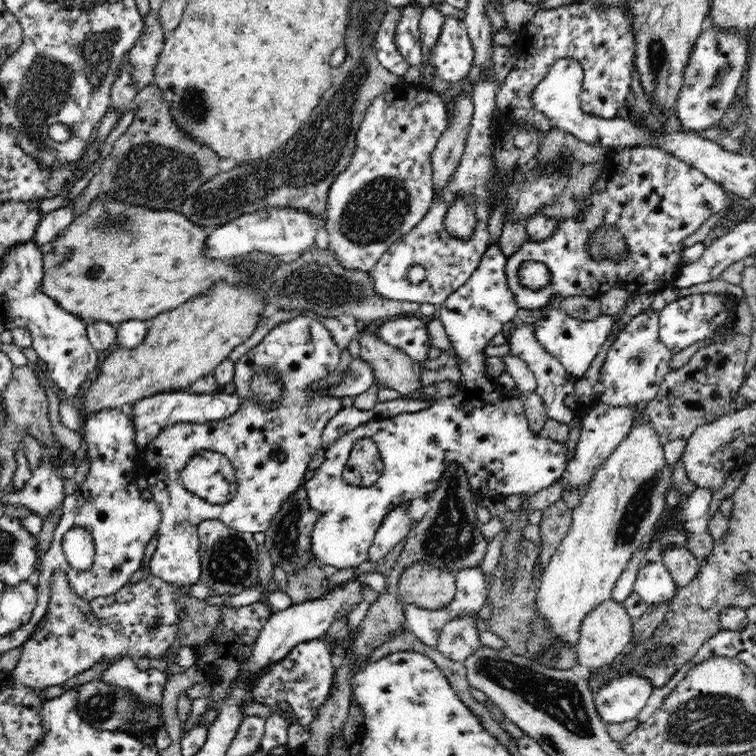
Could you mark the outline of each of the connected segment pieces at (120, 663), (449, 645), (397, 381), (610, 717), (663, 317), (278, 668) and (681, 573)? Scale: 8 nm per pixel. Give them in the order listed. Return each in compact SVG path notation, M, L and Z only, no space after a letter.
M122 657L107 668L99 680L121 686L143 704L152 706L156 702L161 704L167 677L158 669L140 669L136 665L136 658Z
M478 615L452 619L440 631L436 648L444 657L453 661L464 661L478 646L480 636L474 625Z
M363 329L356 336L360 343L360 359L371 364L378 385L394 389L403 396L420 390L423 368L418 360L382 341L378 332L374 334Z
M624 673L593 693L592 700L604 723L620 724L636 719L637 714L646 706L652 691L652 685L646 678Z
M700 293L678 297L659 314L660 341L672 354L678 354L698 343L710 339L712 343L726 344L736 338L735 309L738 298L726 293Z
M321 637L296 644L286 654L286 658L272 662L270 666L258 670L258 674L252 674L246 680L246 685L248 685L250 700L264 706L271 706L273 711L278 711L276 706L284 703L294 720L306 728L315 720L318 708L328 698L334 680L334 672L331 646Z
M682 544L664 548L661 558L678 587L690 584L694 580L695 574L698 574L698 568L702 565L695 554L692 554L689 548Z

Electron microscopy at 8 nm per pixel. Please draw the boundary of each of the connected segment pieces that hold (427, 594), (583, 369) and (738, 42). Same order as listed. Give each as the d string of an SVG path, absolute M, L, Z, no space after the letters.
M424 562L406 566L398 578L398 595L402 603L432 610L448 606L456 595L455 575Z
M546 306L540 309L540 318L533 324L533 329L540 345L558 359L558 362L561 362L568 374L578 378L590 370L592 361L609 338L613 324L613 318L609 315L602 315L598 320L592 320L592 322L584 322L570 317L560 308Z
M709 23L697 38L678 97L678 119L686 128L704 130L724 117L734 100L748 61L748 41L740 33L718 33Z

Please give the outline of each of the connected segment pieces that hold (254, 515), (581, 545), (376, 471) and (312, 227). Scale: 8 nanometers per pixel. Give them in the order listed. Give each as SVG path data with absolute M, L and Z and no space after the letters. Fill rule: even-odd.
M301 315L293 320L284 321L274 326L257 346L234 362L232 384L234 394L240 397L240 408L232 416L204 424L180 423L169 426L150 442L150 446L142 453L141 474L145 474L145 480L141 486L150 490L152 498L157 501L161 510L157 548L149 565L149 570L154 576L179 587L200 583L202 567L198 525L205 520L216 519L227 527L250 534L265 532L286 498L304 484L308 462L318 450L323 449L322 433L327 422L342 410L342 398L331 394L332 387L313 388L315 383L327 379L328 375L336 370L340 355L340 348L319 320ZM206 450L221 453L234 465L238 479L237 493L226 504L207 503L186 491L176 479L194 454Z
M640 399L630 404L630 407L634 407L634 426L630 428L630 432L622 438L620 445L606 458L592 477L578 506L572 509L572 524L540 576L537 620L543 622L544 625L548 624L553 633L567 644L577 644L582 618L594 606L598 606L606 598L611 598L616 581L624 572L628 561L634 558L635 552L650 535L653 527L670 510L667 506L667 492L672 488L671 478L674 464L669 464L665 459L665 441L653 427L649 417L648 401Z
M365 439L354 446L349 461L344 467L343 477L354 486L372 486L384 472L384 463L377 445Z
M268 207L238 220L232 220L218 230L210 232L206 238L206 256L212 260L228 260L230 256L242 256L250 252L275 254L283 262L296 260L298 252L315 243L316 233L324 226L314 215L306 211Z

